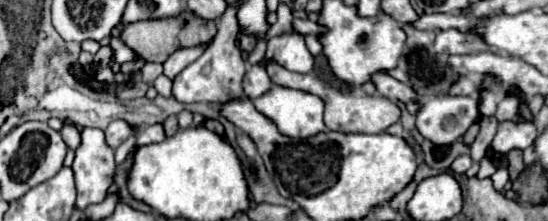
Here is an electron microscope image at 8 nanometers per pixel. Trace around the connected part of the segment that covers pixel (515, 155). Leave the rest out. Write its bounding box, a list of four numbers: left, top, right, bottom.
[506,150,524,180]

